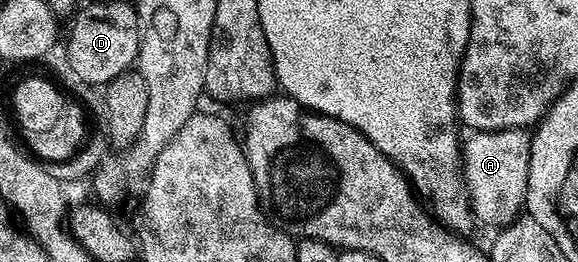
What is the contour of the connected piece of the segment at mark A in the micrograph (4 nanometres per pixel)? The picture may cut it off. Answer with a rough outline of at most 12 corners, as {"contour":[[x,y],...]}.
{"contour":[[466,135],[474,217],[500,230],[522,215],[532,135]]}

